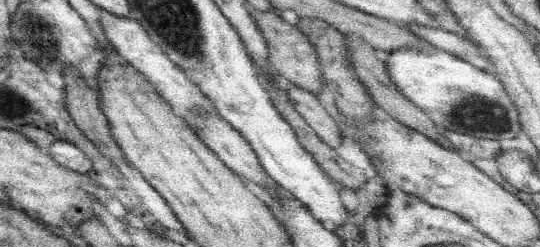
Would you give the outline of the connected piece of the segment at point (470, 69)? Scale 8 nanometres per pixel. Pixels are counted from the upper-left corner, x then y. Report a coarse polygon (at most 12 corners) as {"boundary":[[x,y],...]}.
{"boundary":[[431,26],[388,53],[396,90],[439,130],[513,140],[484,51]]}

